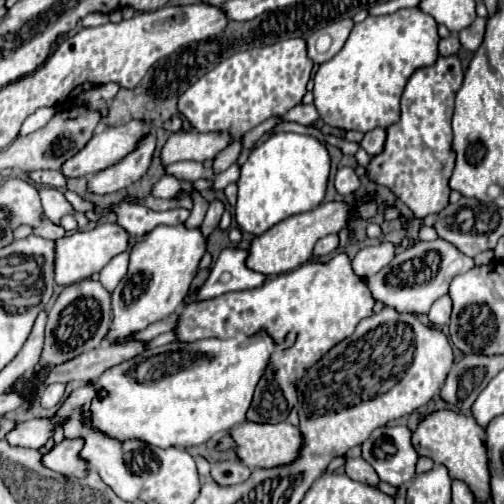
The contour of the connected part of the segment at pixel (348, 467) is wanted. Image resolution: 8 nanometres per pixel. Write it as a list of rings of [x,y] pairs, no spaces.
[[[351,458],[345,462],[345,474],[351,478],[351,480],[357,480],[357,482],[363,482],[367,486],[375,486],[379,484],[379,476],[377,472],[371,468],[369,462],[365,462],[363,458]]]

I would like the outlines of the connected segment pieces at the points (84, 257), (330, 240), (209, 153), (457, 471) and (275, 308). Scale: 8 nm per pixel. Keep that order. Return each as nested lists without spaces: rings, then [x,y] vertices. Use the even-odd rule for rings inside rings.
[[[103,224],[87,232],[71,232],[57,240],[57,260],[55,260],[55,280],[61,286],[75,284],[79,280],[91,278],[91,274],[101,272],[103,266],[121,252],[129,250],[131,234],[119,224]]]
[[[329,234],[329,236],[323,236],[323,238],[315,244],[313,254],[315,254],[315,256],[327,256],[327,254],[331,254],[337,246],[339,246],[338,234]]]
[[[177,132],[167,140],[165,148],[161,150],[161,160],[163,164],[173,164],[179,160],[205,162],[209,158],[215,158],[231,142],[233,138],[229,132]]]
[[[439,410],[429,414],[413,432],[413,446],[417,448],[417,452],[435,460],[435,464],[443,464],[453,480],[463,480],[471,488],[475,502],[487,502],[491,496],[487,450],[483,444],[485,430],[475,422],[475,418],[463,416],[453,410]]]
[[[339,252],[327,262],[307,262],[291,272],[273,276],[269,282],[265,282],[259,288],[245,290],[245,292],[227,292],[211,300],[199,300],[199,302],[189,302],[183,306],[177,326],[175,326],[175,336],[177,342],[195,342],[211,336],[221,336],[221,338],[231,338],[235,334],[245,334],[253,336],[257,332],[267,332],[275,340],[275,352],[271,352],[271,364],[267,364],[267,372],[263,374],[263,380],[259,380],[255,388],[255,400],[251,402],[251,408],[247,410],[247,422],[267,422],[267,424],[279,424],[285,422],[289,412],[297,404],[297,382],[303,378],[303,374],[321,360],[335,344],[351,336],[357,328],[357,324],[363,318],[369,318],[373,314],[373,296],[365,284],[363,278],[359,278],[351,270],[351,262],[347,260],[345,252]],[[297,332],[297,340],[291,348],[283,348],[285,334]]]

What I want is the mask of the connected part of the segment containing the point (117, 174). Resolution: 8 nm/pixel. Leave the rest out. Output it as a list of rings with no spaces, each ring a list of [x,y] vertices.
[[[151,132],[121,162],[89,176],[87,190],[91,194],[109,194],[109,192],[117,192],[121,188],[127,188],[129,184],[137,182],[147,172],[153,152],[155,152],[155,134]]]

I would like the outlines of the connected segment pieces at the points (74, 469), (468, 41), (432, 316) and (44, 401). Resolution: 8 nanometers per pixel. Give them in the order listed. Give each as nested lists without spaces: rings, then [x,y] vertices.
[[[65,438],[49,454],[43,456],[43,464],[63,476],[83,478],[89,472],[89,464],[79,456],[81,448],[83,448],[83,438],[77,438],[77,440]]]
[[[475,18],[471,22],[471,28],[463,28],[463,32],[459,32],[457,36],[465,50],[475,52],[483,42],[483,34],[485,34],[485,18]]]
[[[441,296],[429,310],[429,322],[435,326],[443,326],[449,322],[449,316],[451,316],[451,298]]]
[[[49,384],[41,396],[41,406],[43,408],[55,408],[65,396],[65,384]]]

